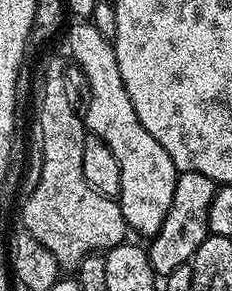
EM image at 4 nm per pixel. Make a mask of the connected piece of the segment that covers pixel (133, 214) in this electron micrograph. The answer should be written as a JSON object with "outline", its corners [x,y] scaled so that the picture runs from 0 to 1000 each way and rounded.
{"outline":[[[375,65],[297,100],[284,113],[306,196],[375,275],[366,440],[388,467],[431,471],[470,519],[504,533],[504,574],[522,574],[522,656],[504,687],[552,790],[647,821],[694,787],[694,766],[711,766],[711,739],[728,739],[728,698],[746,698],[746,643],[772,595],[711,505],[625,450],[608,409],[591,409],[591,381],[573,381],[573,340],[556,340],[556,313],[539,313],[539,285],[522,285],[522,230],[504,230],[483,131],[435,120]]]}

